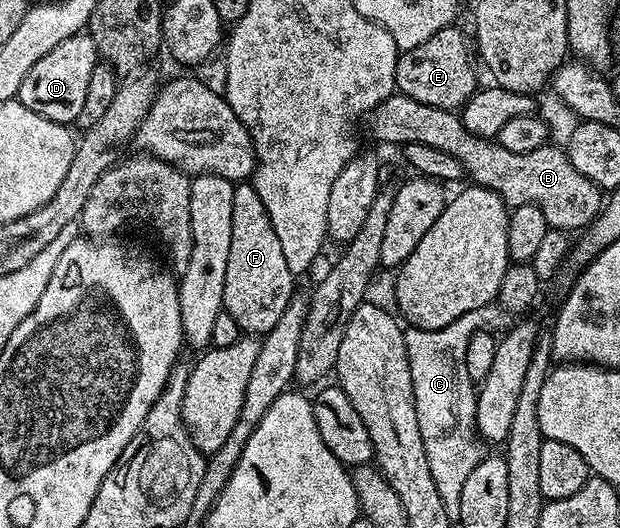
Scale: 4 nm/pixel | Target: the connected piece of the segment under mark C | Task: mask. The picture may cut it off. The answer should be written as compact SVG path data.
M484 305L467 315L459 315L455 323L447 323L442 329L405 329L405 346L411 367L411 383L415 395L415 415L419 415L419 432L423 435L423 448L427 450L427 464L431 467L431 479L439 487L441 498L452 502L463 491L467 475L487 456L486 442L482 441L477 431L475 407L477 389L471 375L467 375L467 343L473 333L482 331L505 331L510 328L511 317L500 305Z

